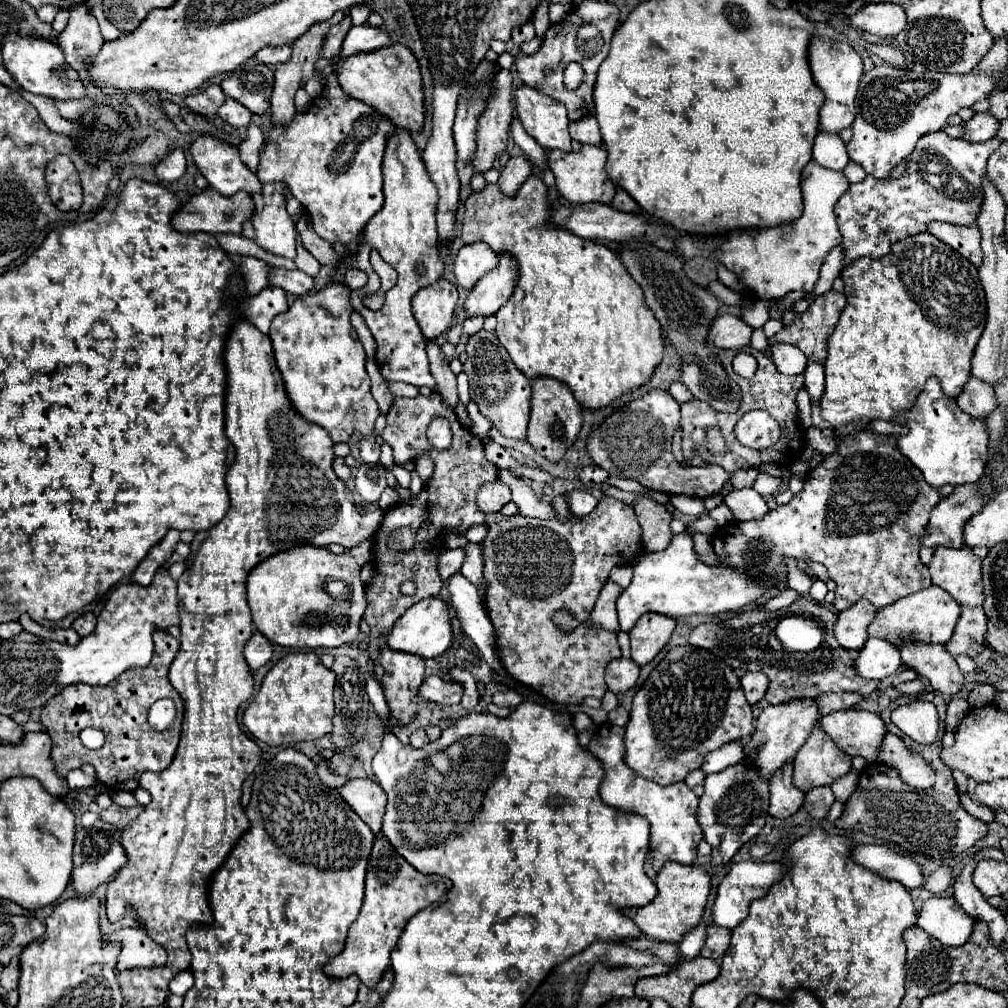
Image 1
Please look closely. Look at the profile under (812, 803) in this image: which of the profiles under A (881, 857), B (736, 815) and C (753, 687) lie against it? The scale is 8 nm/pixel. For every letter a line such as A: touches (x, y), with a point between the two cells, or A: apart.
A: apart
B: apart
C: apart

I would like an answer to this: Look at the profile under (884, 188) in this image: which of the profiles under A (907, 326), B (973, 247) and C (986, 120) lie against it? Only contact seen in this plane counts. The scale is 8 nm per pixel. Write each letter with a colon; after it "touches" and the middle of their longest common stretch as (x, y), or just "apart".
A: touches (886, 253)
B: touches (948, 223)
C: touches (976, 142)

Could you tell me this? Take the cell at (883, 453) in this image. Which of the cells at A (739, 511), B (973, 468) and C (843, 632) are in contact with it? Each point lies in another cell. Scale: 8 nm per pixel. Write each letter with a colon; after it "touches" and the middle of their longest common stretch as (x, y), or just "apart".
A: touches (752, 520)
B: touches (913, 465)
C: touches (860, 599)

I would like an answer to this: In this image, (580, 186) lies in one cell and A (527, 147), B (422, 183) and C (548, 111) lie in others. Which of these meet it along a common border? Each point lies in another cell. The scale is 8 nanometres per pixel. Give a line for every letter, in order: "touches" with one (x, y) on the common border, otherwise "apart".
A: touches (547, 159)
B: apart
C: touches (560, 149)

